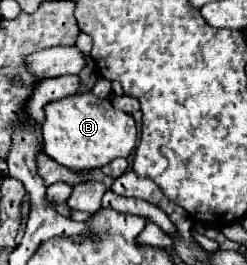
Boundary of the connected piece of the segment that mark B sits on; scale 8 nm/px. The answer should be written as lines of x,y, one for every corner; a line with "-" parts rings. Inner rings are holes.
93,93
53,101
49,107
45,107
45,115
43,151
71,171
101,169
117,157
127,159
137,145
135,119
123,111
117,111
109,99
99,99

